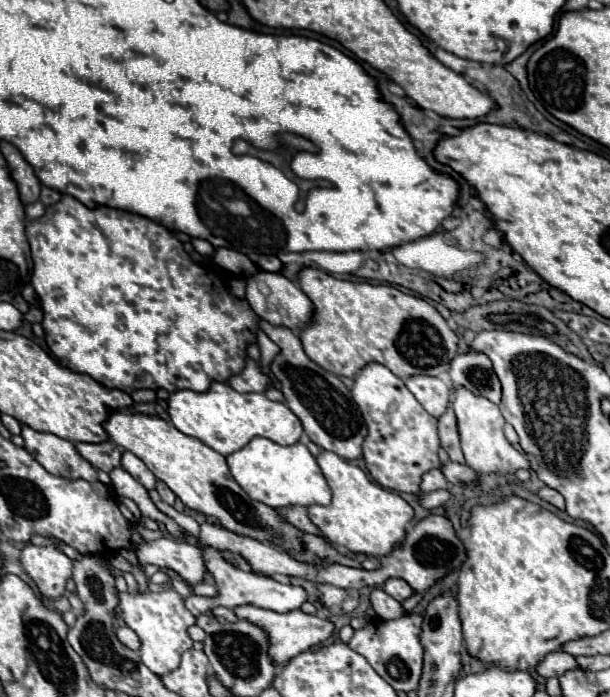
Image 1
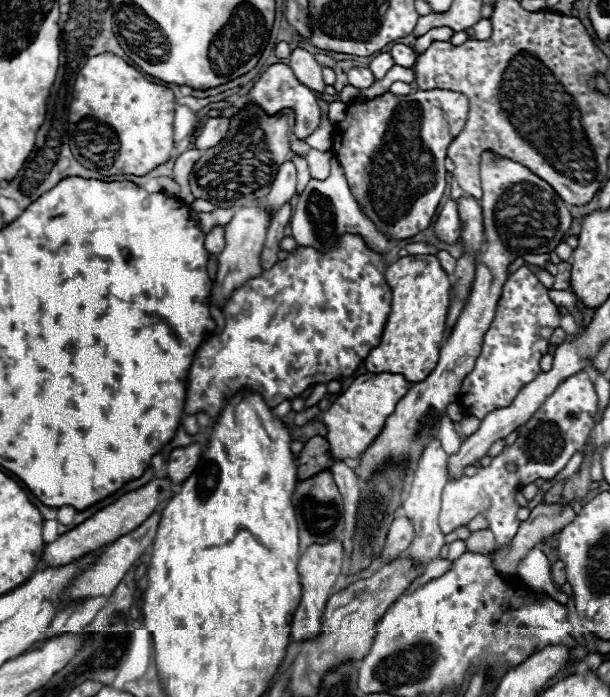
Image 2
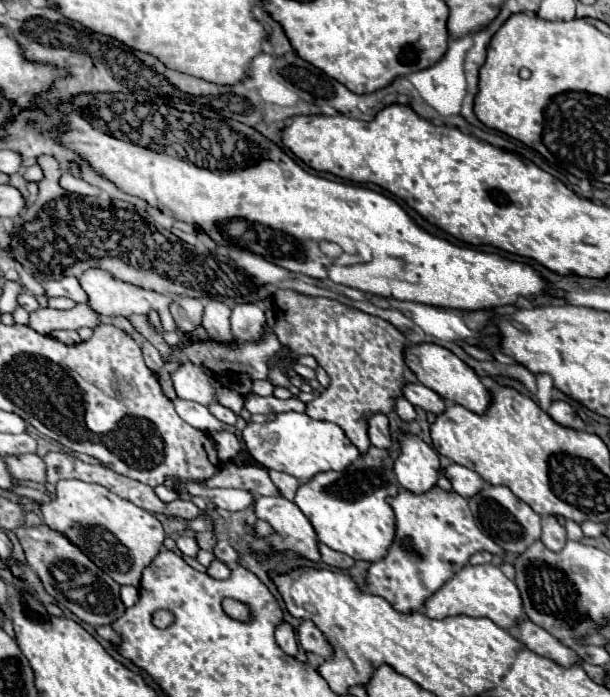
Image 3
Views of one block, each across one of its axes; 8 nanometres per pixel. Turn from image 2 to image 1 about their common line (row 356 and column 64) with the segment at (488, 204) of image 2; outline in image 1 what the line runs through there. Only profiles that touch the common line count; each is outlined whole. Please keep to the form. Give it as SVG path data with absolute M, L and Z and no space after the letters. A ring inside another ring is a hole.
M22 426L22 434L24 438L24 448L50 472L68 480L88 480L88 482L96 482L96 468L84 460L78 450L74 448L74 444L70 440L58 438L54 434L46 434L46 432L36 432L30 426Z

